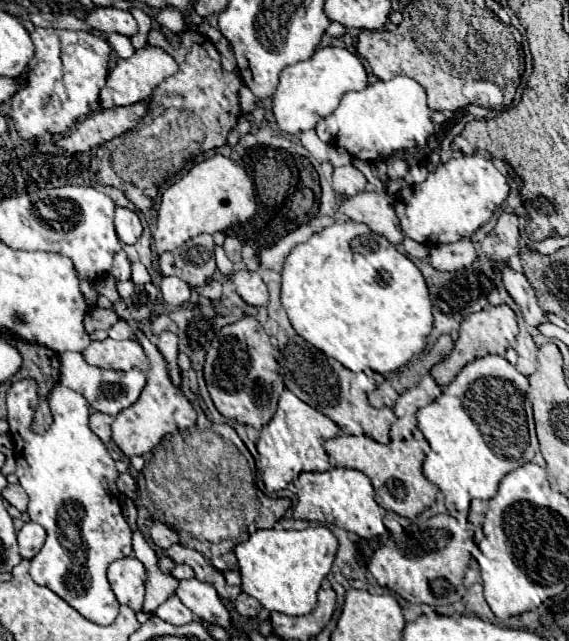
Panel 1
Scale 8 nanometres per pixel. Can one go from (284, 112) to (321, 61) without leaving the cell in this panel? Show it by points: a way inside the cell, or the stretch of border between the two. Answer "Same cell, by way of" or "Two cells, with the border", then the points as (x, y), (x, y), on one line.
Same cell, by way of (329, 69)

